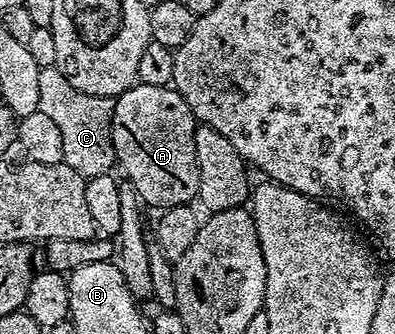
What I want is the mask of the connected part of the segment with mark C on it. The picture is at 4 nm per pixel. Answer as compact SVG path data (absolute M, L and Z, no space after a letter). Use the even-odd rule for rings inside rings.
M55 66L39 70L39 109L60 128L64 140L63 162L85 179L110 172L116 164L112 147L111 125L114 100L110 97L86 95L78 91Z

